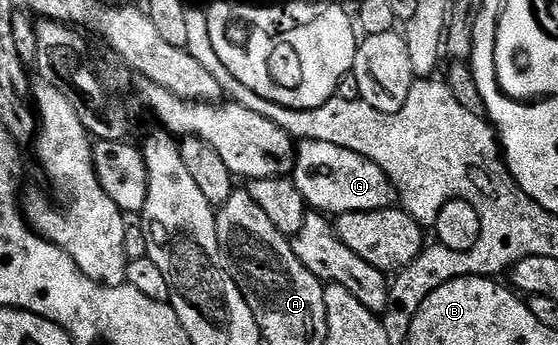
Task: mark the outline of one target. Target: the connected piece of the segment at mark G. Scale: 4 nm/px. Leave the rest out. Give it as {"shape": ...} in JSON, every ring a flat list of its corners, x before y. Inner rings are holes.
{"shape":[[318,141,304,142,305,150,298,152,291,174,291,180,295,188,303,195,306,206,310,210,322,215,340,215,354,213,355,211,375,211,387,209,394,204,395,190,393,182,388,175,378,167,371,159,360,157,355,151,337,147,335,143,319,143]]}

